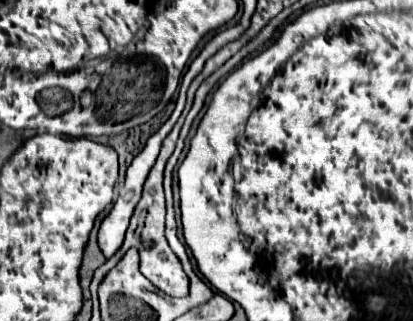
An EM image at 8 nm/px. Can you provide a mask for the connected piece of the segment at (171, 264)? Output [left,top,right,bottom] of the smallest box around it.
[124,128,190,296]

